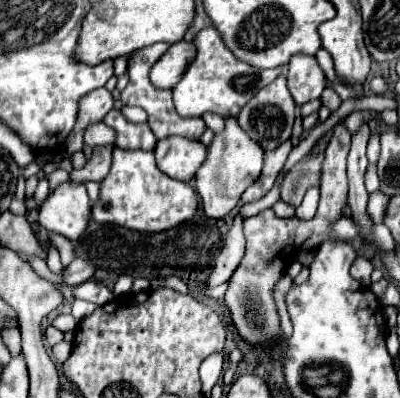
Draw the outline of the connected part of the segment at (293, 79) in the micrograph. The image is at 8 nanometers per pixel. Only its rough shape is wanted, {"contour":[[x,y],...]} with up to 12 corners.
{"contour":[[291,57],[287,87],[295,105],[319,99],[325,73],[315,57]]}

